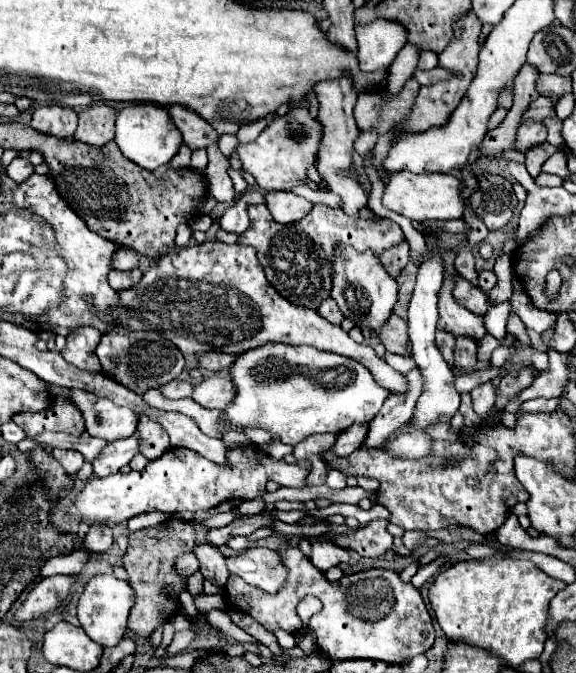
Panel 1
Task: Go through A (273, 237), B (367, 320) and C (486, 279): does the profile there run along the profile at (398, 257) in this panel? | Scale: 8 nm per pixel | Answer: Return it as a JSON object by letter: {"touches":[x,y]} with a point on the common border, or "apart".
{"A":{"touches":[390,248]},"B":{"touches":[385,269]},"C":"apart"}

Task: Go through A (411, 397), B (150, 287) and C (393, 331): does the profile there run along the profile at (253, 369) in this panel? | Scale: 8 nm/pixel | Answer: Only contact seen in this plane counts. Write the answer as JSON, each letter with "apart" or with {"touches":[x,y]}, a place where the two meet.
{"A":{"touches":[379,409]},"B":{"touches":[323,350]},"C":"apart"}

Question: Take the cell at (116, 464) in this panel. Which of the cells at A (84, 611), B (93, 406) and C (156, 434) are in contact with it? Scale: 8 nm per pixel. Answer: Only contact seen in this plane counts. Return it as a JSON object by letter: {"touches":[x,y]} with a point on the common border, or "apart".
{"A":"apart","B":{"touches":[121,438]},"C":{"touches":[140,442]}}

